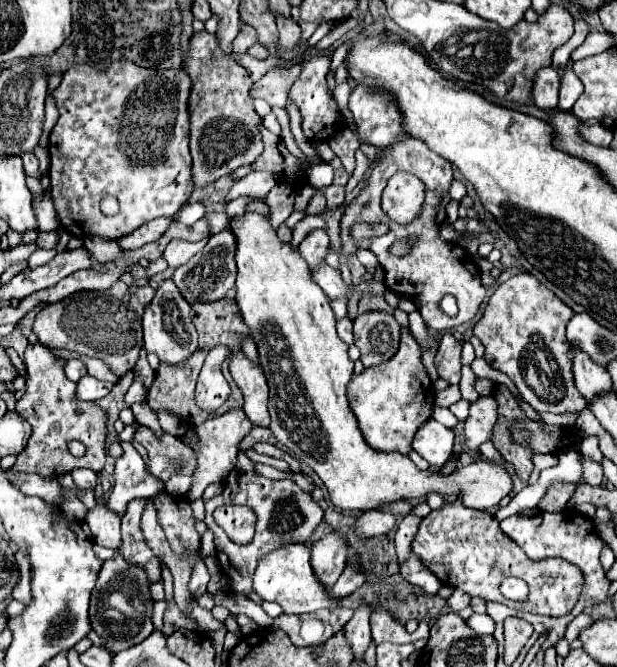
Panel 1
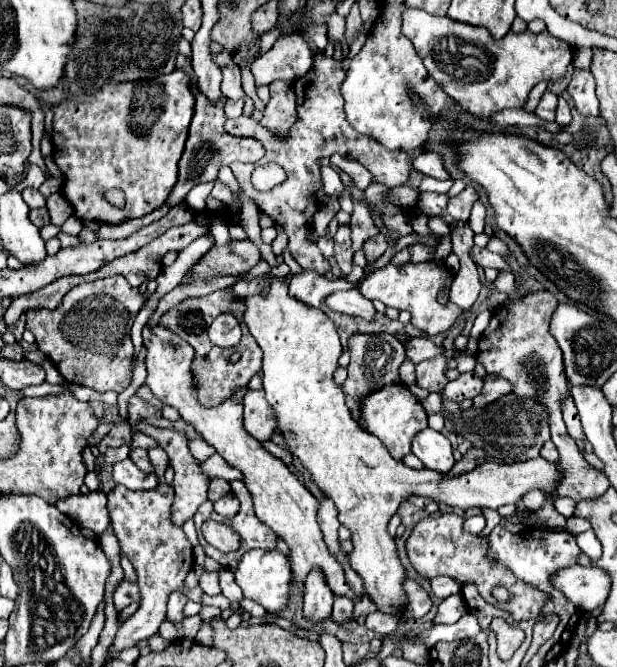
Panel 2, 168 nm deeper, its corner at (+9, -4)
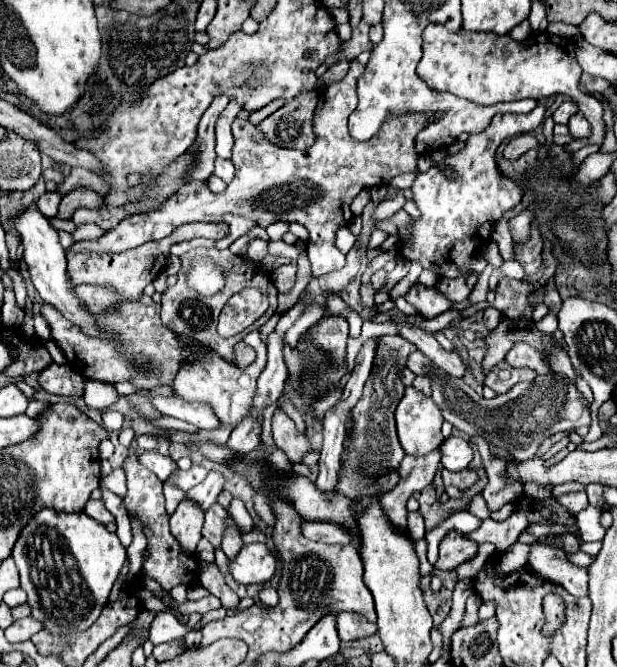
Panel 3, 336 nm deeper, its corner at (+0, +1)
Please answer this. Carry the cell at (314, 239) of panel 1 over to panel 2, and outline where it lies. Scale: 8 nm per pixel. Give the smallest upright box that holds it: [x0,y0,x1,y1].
[290,271,350,307]

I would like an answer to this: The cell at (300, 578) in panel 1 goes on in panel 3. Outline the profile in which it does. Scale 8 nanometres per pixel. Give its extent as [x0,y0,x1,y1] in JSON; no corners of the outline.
[229,542,277,584]

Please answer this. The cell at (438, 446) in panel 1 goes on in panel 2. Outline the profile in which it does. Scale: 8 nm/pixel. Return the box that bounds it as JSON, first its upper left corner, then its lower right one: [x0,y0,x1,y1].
[412,427,454,473]

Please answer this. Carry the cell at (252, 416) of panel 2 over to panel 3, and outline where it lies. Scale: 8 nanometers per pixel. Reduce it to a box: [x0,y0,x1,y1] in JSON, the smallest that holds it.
[273,410,311,464]

